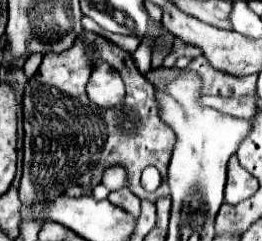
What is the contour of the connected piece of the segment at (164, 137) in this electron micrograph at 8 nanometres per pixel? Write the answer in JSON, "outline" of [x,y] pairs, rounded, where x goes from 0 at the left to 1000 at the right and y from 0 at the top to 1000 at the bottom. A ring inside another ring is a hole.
{"outline":[[[317,120],[309,145],[317,154],[309,162],[294,154],[294,170],[248,220],[172,220],[141,303],[118,328],[103,328],[103,353],[95,353],[95,386],[88,386],[88,544],[95,544],[88,618],[95,618],[95,651],[88,651],[88,734],[80,734],[80,768],[73,768],[80,925],[134,917],[134,925],[164,934],[172,917],[156,917],[156,900],[111,900],[111,884],[95,884],[95,867],[111,867],[111,851],[126,851],[126,834],[187,834],[187,817],[218,817],[218,801],[248,801],[263,776],[286,776],[286,768],[317,776],[324,793],[355,784],[363,768],[385,759],[393,710],[416,693],[485,701],[485,776],[538,826],[592,842],[599,826],[645,809],[630,734],[637,734],[637,685],[653,660],[653,627],[668,602],[668,552],[607,494],[576,344],[523,286],[508,237],[485,212],[454,203],[439,178],[424,178],[347,129]],[[317,170],[355,170],[378,195],[385,237],[401,253],[416,253],[462,303],[477,361],[485,361],[485,394],[462,436],[462,469],[408,469],[401,452],[385,452],[340,419],[340,402],[324,386],[324,353],[347,311],[347,261],[340,261],[340,237],[324,237],[324,212],[309,195]],[[561,685],[592,685],[622,734],[622,759],[599,784],[599,801],[561,801],[538,776],[538,710]]]}

